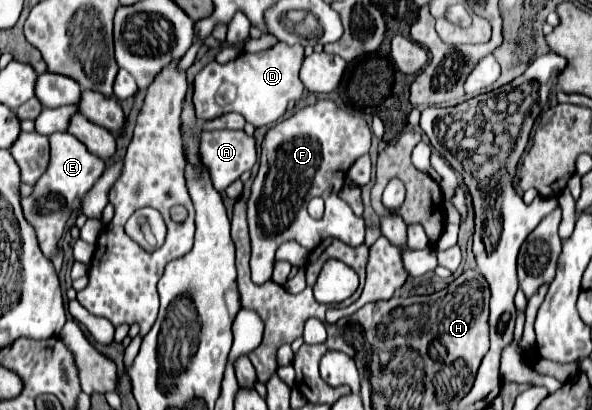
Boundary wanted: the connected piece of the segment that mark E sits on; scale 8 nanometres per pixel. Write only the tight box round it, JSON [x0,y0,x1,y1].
[23,132,105,258]

